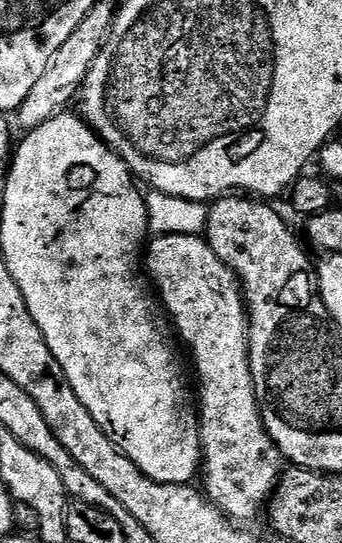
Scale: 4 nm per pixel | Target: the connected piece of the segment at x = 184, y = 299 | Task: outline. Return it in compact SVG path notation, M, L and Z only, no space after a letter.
M169 234L168 236L155 236L145 248L145 268L149 273L150 283L165 309L178 339L183 340L191 347L191 356L195 359L195 372L199 375L199 392L197 388L197 411L199 413L199 443L203 445L203 459L201 461L201 483L202 491L208 500L232 522L239 520L255 520L264 511L265 505L271 499L271 493L275 491L279 478L285 472L285 461L283 455L279 453L279 447L273 442L273 438L265 430L263 425L263 413L259 411L259 399L255 396L253 386L253 374L249 366L249 338L247 337L247 305L243 295L243 286L235 276L235 272L213 250L207 245L206 239L202 235L186 236L185 234Z

